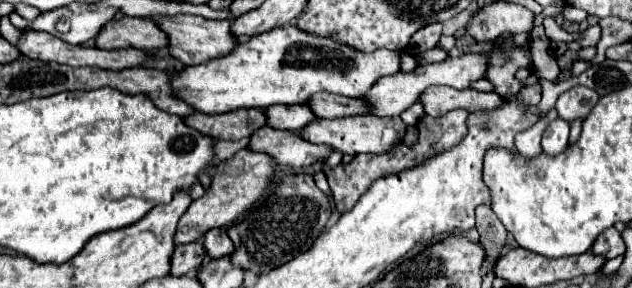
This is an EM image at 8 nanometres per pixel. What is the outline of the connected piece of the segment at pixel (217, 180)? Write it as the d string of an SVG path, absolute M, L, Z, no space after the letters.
M249 147L237 151L231 159L221 161L215 167L211 187L205 191L205 195L201 199L195 199L191 203L191 207L183 213L183 219L179 219L175 243L179 245L179 243L199 241L207 233L203 245L205 245L205 251L211 259L231 255L231 251L235 249L233 241L229 239L229 235L223 229L215 229L215 227L231 225L239 215L243 215L265 193L273 175L275 175L275 159L271 159L271 155L251 151Z

